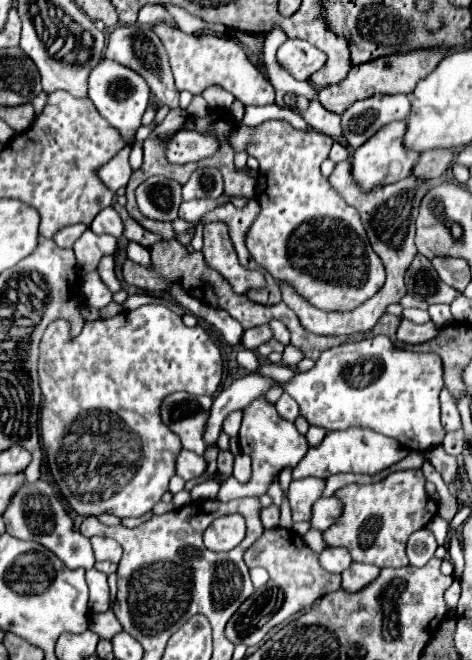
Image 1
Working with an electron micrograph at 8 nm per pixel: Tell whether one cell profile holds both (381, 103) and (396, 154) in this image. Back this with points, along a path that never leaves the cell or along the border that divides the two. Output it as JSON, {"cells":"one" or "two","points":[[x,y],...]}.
{"cells":"two","points":[[350,152],[356,151],[360,146],[363,146],[386,124],[407,119]]}

